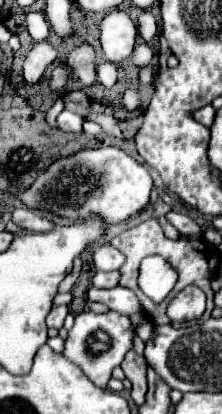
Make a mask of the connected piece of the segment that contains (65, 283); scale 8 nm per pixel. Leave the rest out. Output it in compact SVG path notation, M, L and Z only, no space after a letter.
M77 257L75 259L75 267L73 267L73 271L61 281L61 287L59 287L59 291L61 293L67 293L67 291L71 291L73 289L73 285L75 285L75 281L79 279L79 273L81 273L81 259Z

